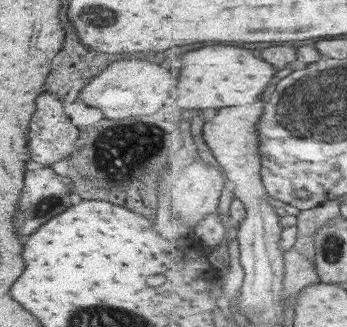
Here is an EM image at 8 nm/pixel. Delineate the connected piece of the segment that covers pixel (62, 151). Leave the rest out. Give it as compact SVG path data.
M42 94L34 100L34 114L30 118L30 126L28 126L28 134L26 134L26 148L28 148L30 160L50 166L80 149L79 128L74 126L63 113L65 102L64 97L58 99L50 94Z

